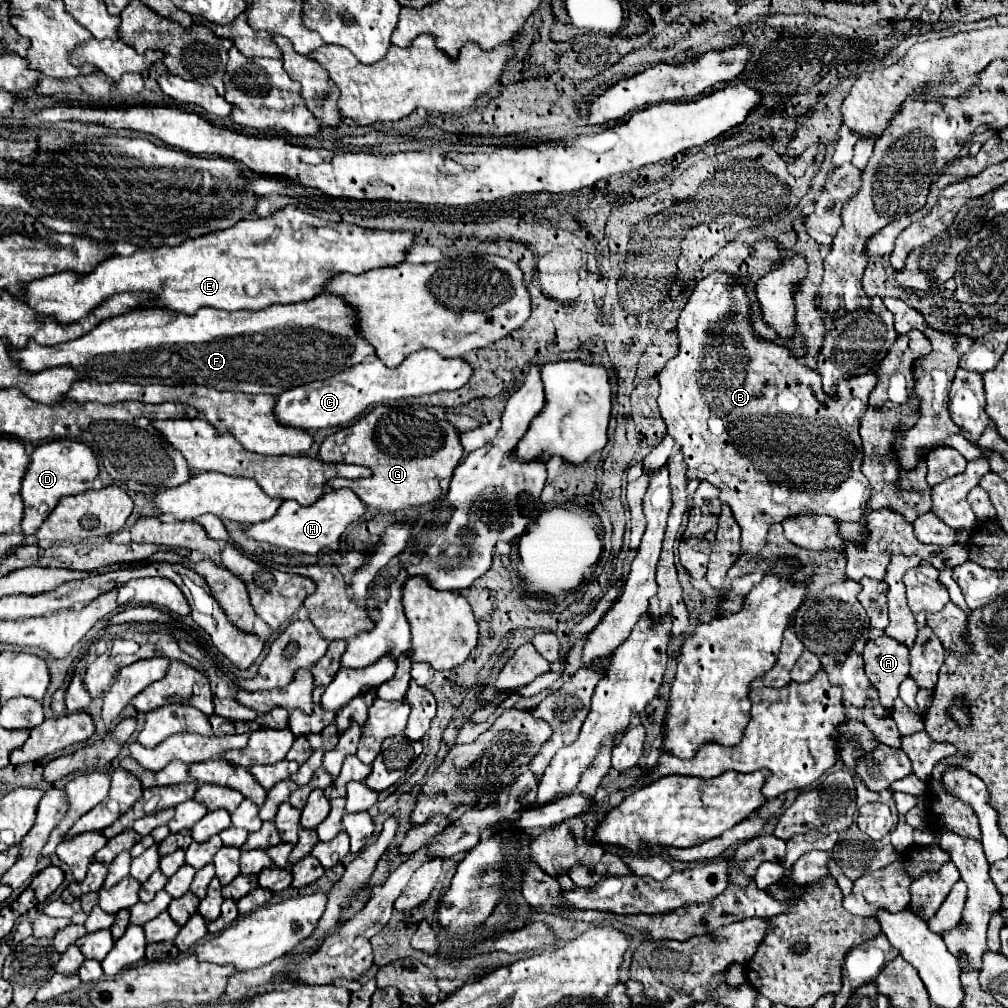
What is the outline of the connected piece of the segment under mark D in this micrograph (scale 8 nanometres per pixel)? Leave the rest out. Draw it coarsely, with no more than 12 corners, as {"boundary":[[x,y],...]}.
{"boundary":[[79,441],[35,447],[21,531],[33,535],[65,495],[91,491],[97,459]]}

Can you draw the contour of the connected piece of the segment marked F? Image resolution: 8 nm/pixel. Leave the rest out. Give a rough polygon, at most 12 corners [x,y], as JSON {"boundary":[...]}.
{"boundary":[[341,297],[167,309],[11,347],[27,373],[279,395],[373,355]]}

